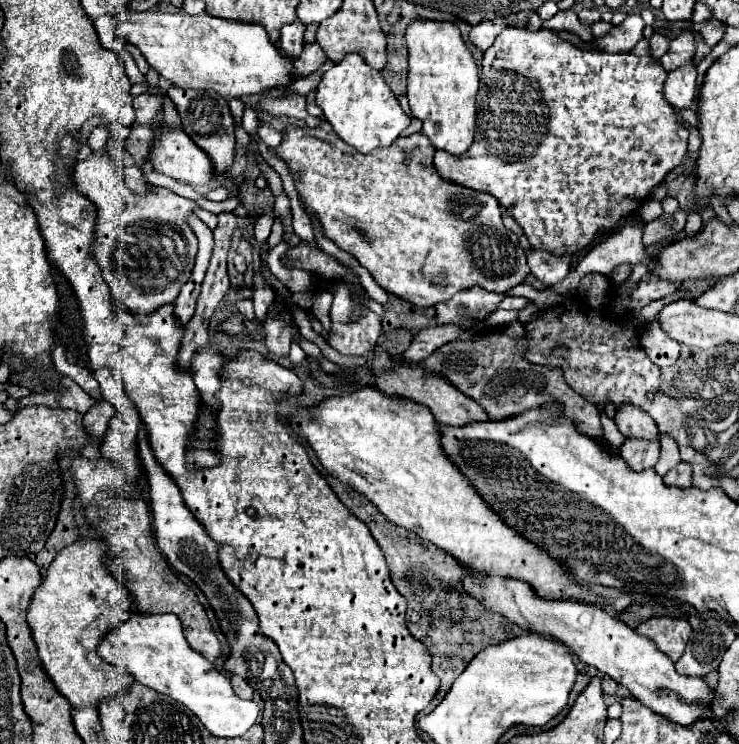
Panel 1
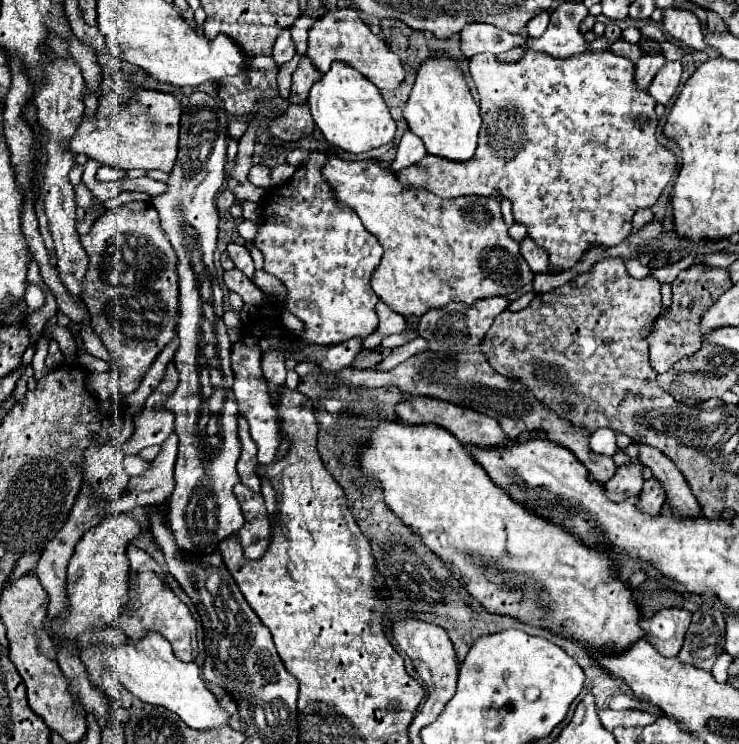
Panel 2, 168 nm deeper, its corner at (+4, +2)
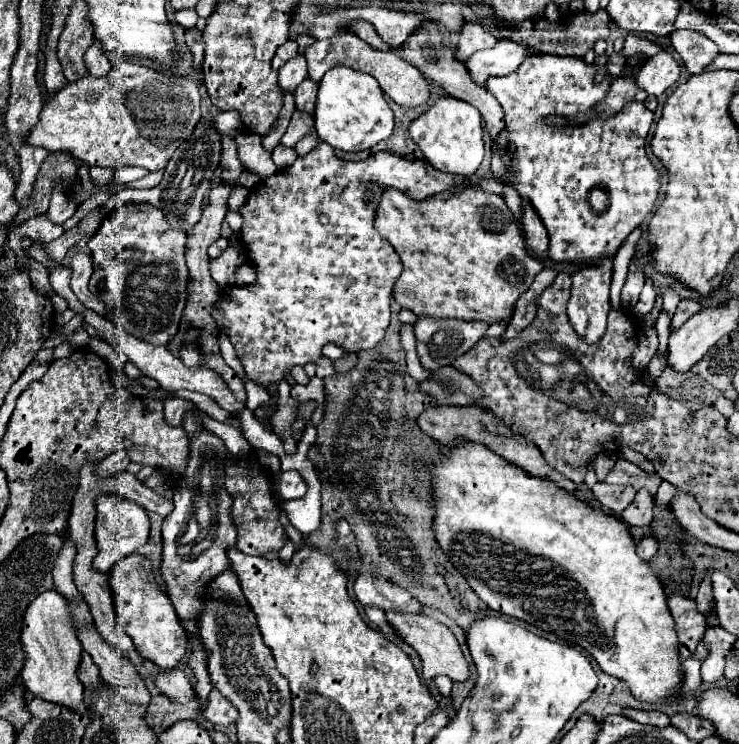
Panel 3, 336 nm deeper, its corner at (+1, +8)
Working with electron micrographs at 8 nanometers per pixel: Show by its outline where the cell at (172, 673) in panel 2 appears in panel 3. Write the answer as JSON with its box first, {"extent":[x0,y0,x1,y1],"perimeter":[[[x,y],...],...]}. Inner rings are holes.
{"extent":[153,668,197,704],"perimeter":[[[181,668],[161,670],[153,676],[153,682],[159,688],[159,692],[175,704],[197,702],[197,692],[191,682],[191,676],[189,676],[189,672],[185,672]]]}

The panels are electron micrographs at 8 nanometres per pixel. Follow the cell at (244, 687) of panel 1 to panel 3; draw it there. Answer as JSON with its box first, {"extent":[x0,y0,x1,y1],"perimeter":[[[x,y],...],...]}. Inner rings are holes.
{"extent":[203,688,237,726],"perimeter":[[[215,688],[211,690],[211,694],[207,698],[207,708],[203,710],[203,714],[215,726],[227,726],[229,722],[237,720],[237,708]]]}

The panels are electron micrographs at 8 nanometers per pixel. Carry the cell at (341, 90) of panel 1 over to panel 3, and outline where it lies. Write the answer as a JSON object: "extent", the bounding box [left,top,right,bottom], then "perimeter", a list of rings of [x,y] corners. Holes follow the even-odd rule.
{"extent":[315,66,393,152],"perimeter":[[[335,66],[325,72],[315,102],[315,130],[321,140],[345,152],[359,152],[387,140],[393,126],[393,110],[389,108],[383,90],[373,76],[347,66]]]}

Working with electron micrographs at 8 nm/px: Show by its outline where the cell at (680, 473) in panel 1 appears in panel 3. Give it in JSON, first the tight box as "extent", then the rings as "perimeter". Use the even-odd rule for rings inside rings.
{"extent":[621,490,655,526],"perimeter":[[[639,490],[635,500],[621,512],[623,520],[631,526],[647,526],[653,520],[653,508],[655,508],[655,498],[647,490]]]}

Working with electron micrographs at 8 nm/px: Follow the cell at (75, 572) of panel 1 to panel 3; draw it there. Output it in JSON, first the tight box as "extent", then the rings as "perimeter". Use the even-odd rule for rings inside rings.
{"extent":[93,496,149,574],"perimeter":[[[101,496],[95,502],[97,518],[95,518],[95,544],[97,544],[97,556],[93,558],[93,568],[97,572],[109,574],[113,566],[129,556],[131,552],[137,552],[139,546],[143,546],[149,538],[149,518],[145,508],[141,508],[135,502],[129,502],[127,498],[117,496]]]}

